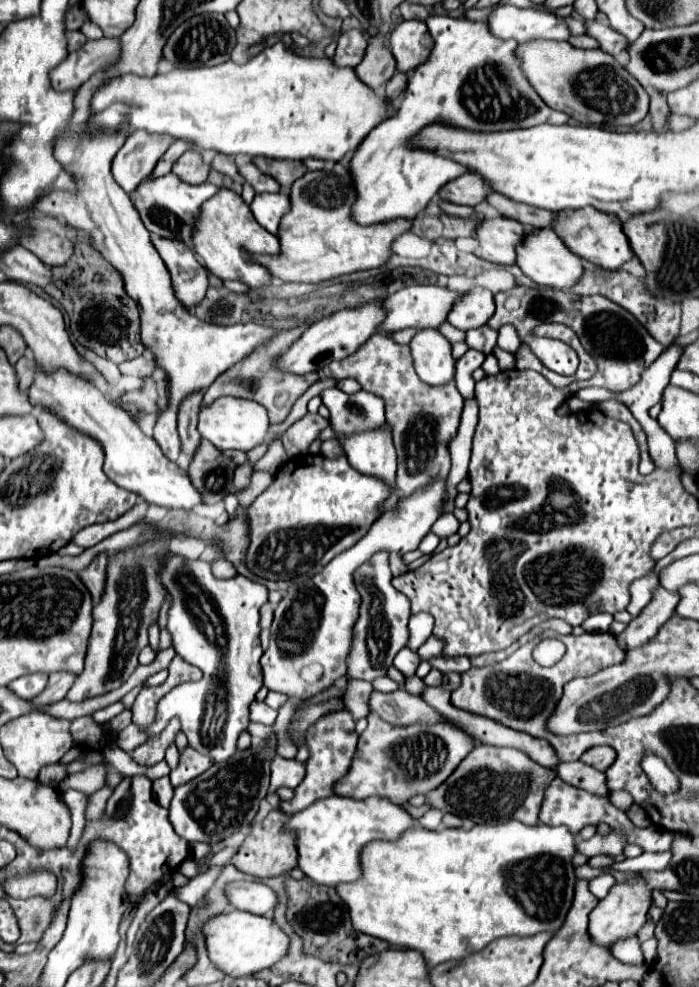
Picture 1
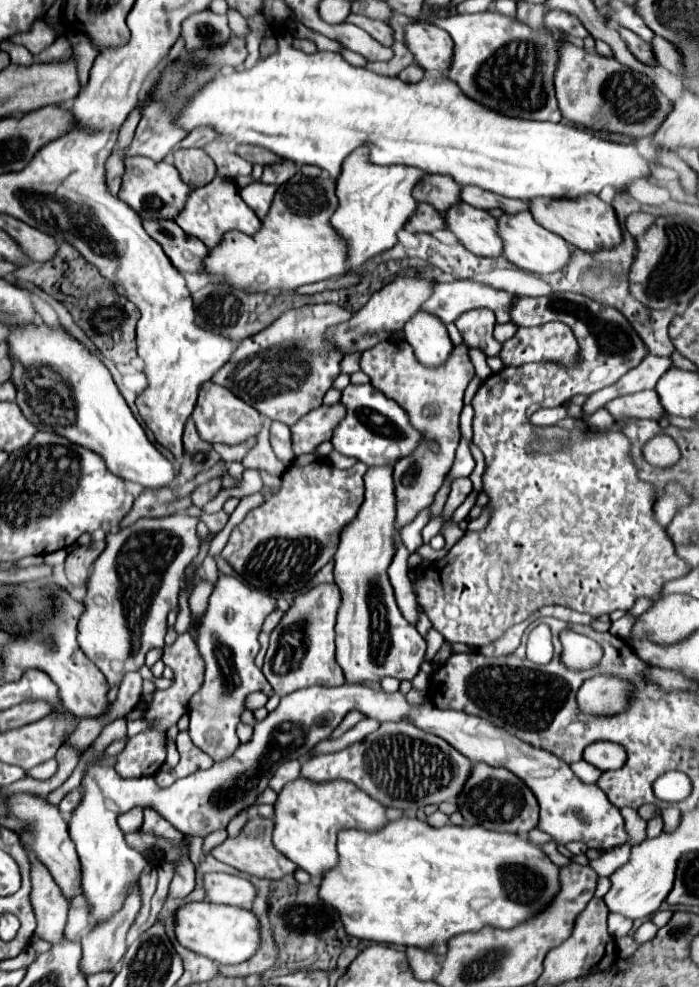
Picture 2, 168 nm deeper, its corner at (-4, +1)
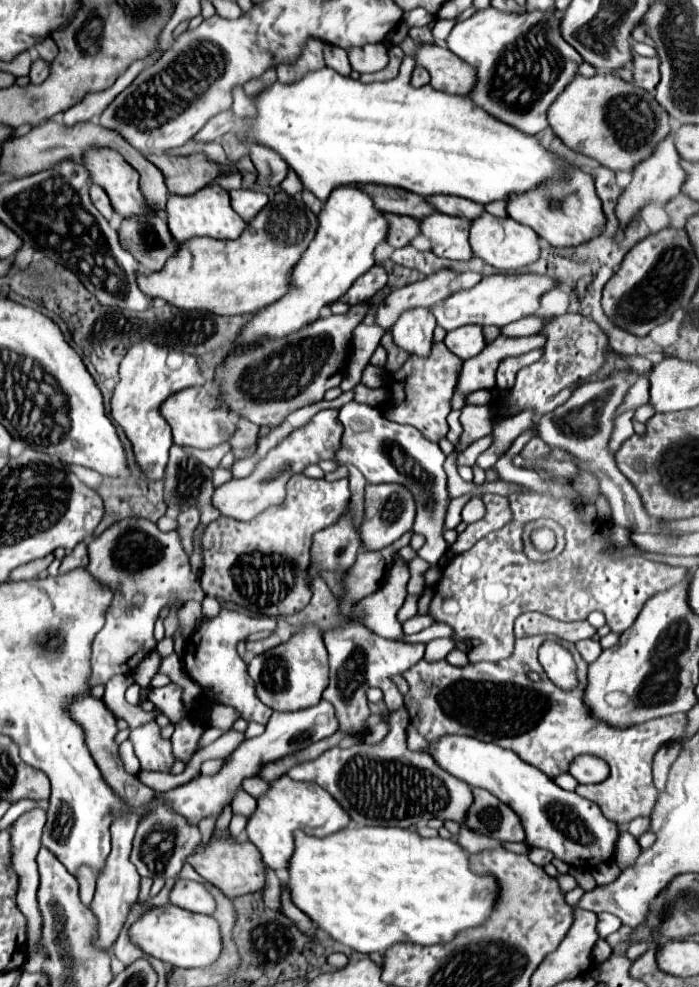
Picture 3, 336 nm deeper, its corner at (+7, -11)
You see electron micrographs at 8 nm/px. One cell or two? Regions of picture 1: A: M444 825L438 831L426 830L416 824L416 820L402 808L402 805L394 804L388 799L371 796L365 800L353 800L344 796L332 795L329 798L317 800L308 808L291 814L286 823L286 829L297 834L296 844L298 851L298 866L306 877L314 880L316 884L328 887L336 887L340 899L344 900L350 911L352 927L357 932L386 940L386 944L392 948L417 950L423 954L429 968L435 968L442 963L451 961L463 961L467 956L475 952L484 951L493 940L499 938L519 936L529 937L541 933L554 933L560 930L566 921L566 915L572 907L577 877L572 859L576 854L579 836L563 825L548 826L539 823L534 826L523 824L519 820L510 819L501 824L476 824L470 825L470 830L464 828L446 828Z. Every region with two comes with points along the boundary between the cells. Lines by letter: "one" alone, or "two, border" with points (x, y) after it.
A: two, border (416, 824), (393, 841), (370, 841), (360, 853), (361, 875), (354, 881), (334, 886)

